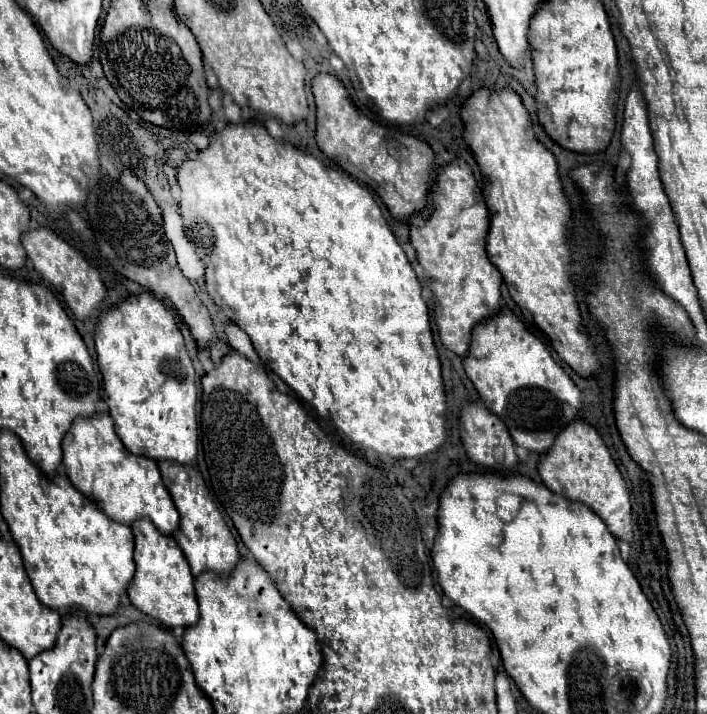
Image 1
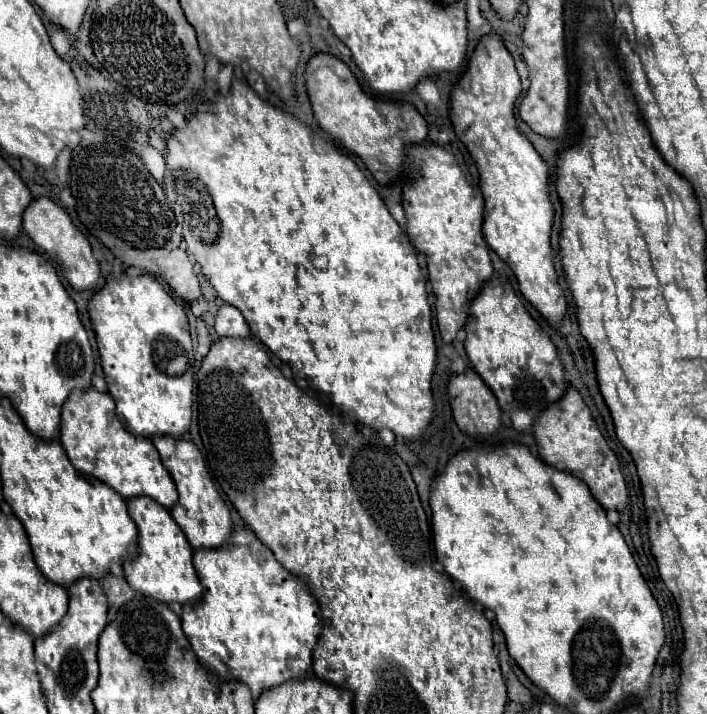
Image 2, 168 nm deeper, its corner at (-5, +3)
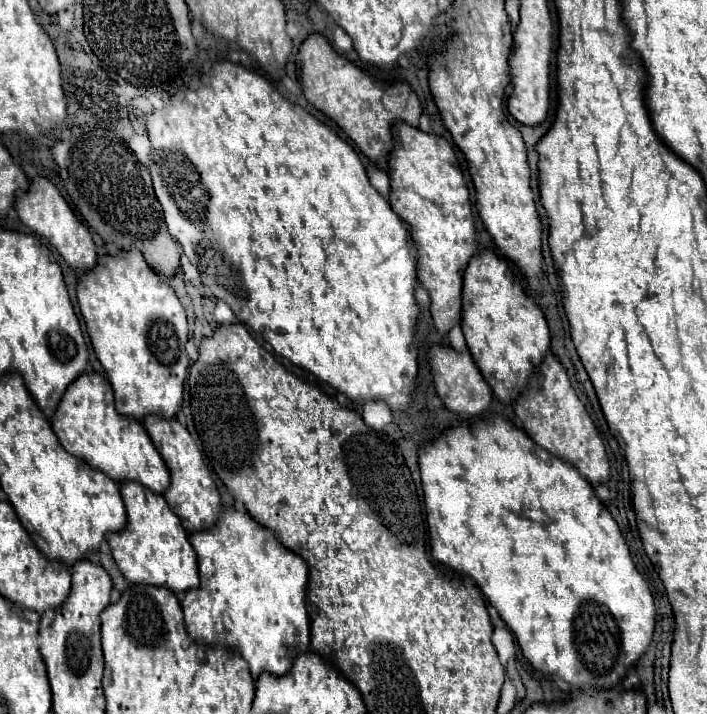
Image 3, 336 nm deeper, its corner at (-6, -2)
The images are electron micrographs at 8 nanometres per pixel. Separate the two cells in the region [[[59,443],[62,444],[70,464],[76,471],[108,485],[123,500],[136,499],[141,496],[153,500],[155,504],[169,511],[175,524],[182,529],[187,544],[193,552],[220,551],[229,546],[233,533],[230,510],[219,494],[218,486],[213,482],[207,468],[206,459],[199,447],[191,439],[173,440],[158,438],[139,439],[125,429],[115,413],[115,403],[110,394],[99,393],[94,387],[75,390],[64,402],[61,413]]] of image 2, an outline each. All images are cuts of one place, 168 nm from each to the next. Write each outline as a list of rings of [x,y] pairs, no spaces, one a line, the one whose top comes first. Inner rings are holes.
[[[91,386],[69,395],[62,407],[59,443],[76,471],[108,485],[123,500],[144,496],[167,511],[177,505],[176,484],[162,466],[152,440],[139,439],[125,429],[116,416],[115,403],[108,392],[99,393]]]
[[[158,438],[153,439],[152,444],[159,453],[162,466],[167,469],[176,484],[178,503],[169,513],[178,528],[184,532],[187,544],[191,545],[193,552],[220,551],[221,548],[228,547],[233,533],[230,510],[209,474],[206,459],[199,447],[191,439]]]

